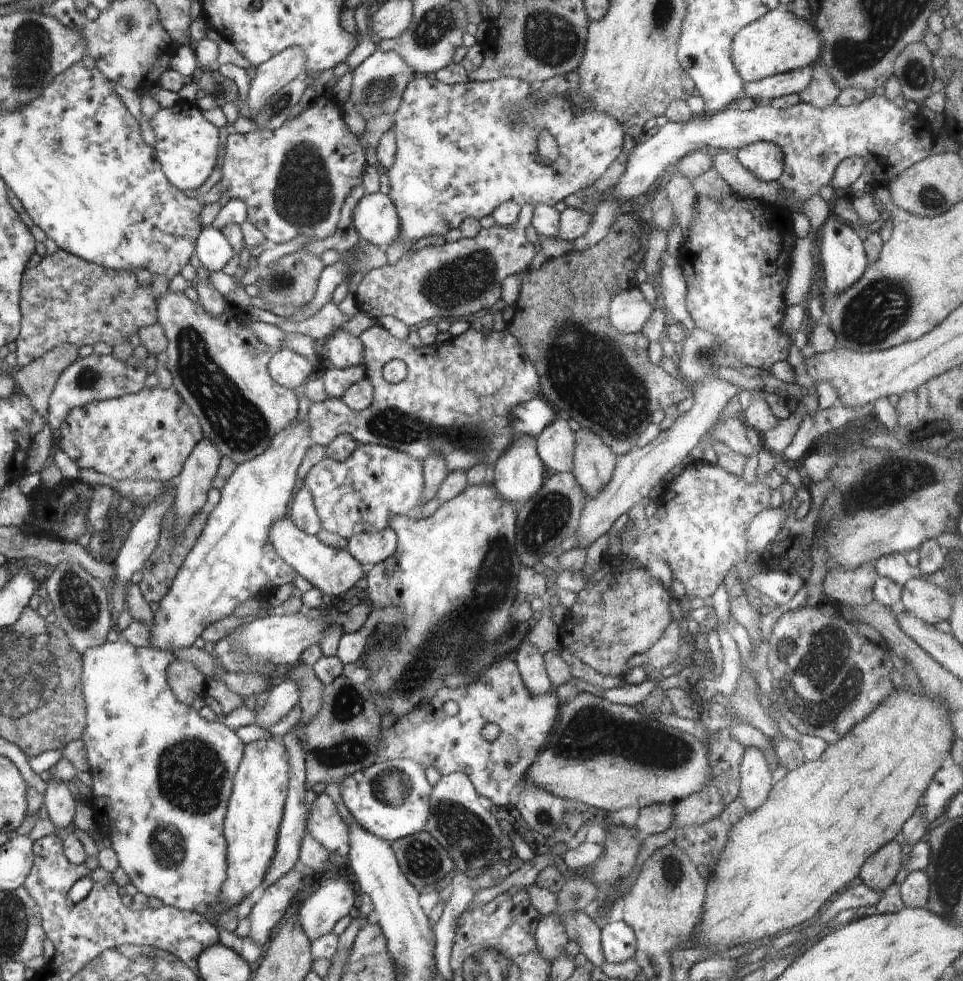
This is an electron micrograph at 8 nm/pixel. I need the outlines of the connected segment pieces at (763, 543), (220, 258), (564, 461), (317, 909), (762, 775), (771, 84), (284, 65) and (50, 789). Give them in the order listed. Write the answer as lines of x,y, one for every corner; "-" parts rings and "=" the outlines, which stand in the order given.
769,507
754,516
746,530
748,551
762,555
765,547
774,541
778,532
784,527
785,520
784,507
=
205,226
196,240
195,256
208,271
222,271
234,256
230,242
221,230
=
556,417
534,442
547,473
564,473
572,470
574,432
570,429
568,421
=
341,878
326,879
300,907
300,926
310,941
333,931
338,920
354,912
355,893
=
746,748
739,767
739,798
748,813
757,811
772,791
773,772
758,748
=
812,67
744,83
744,97
758,102
762,98
768,98
768,100
772,101
774,98
780,98
785,95
802,93
802,90
810,84
=
288,48
256,68
256,75
250,80
247,101
253,119
260,108
282,86
292,82
294,78
303,77
306,71
306,56
302,48
=
51,780
46,784
43,805
48,819
57,829
69,831
77,802
74,802
74,796
70,794
68,786
62,780

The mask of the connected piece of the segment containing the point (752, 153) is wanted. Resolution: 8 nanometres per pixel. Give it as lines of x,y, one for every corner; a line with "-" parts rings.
770,142
750,144
735,152
735,156
758,180
776,182
784,170
782,150

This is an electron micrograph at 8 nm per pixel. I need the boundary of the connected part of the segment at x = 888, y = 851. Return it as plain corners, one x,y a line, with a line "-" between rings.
895,839
883,848
880,848
860,870
859,877
862,884
870,890
883,892
893,883
900,870
901,861
900,839

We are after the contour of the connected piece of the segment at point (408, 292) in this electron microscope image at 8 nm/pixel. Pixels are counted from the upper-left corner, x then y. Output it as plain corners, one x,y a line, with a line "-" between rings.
492,226
481,229
474,238
462,237
458,242
446,242
442,246
424,246
413,252
411,258
400,258
395,265
370,269
361,279
353,294
356,311
366,312
377,321
384,316
394,316
406,326
418,326
420,322
432,322
440,319
454,319
474,314
479,310
488,310
501,300
502,284
508,276
528,270
537,245
528,242
524,231
513,227

